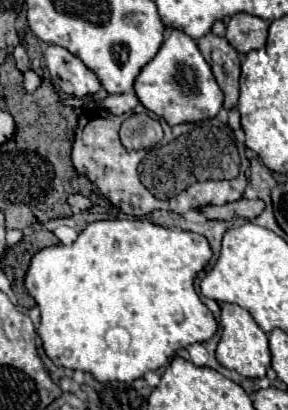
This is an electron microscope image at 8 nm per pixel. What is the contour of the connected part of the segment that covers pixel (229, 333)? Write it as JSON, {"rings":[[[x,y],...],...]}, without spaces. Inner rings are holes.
{"rings":[[[220,304],[220,342],[216,348],[216,360],[228,368],[236,370],[248,378],[264,378],[266,370],[270,368],[270,348],[264,330],[254,322],[248,310],[240,308],[238,304]]]}

